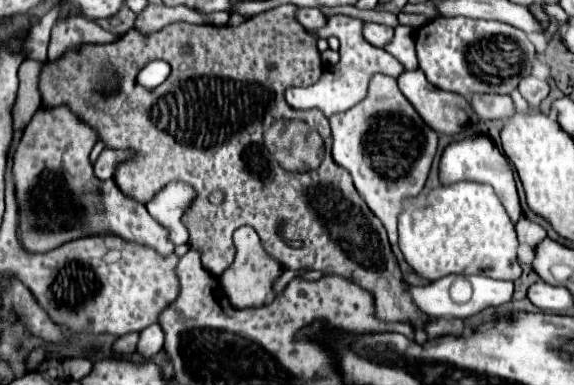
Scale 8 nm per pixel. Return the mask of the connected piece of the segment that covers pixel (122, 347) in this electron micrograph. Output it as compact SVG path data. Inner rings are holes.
M139 333L123 335L123 337L115 343L115 353L119 353L119 355L129 355L129 353L133 353L135 347L137 347L137 341L139 341Z

